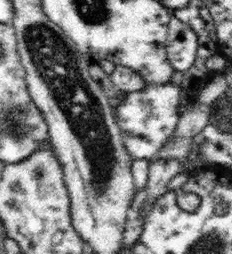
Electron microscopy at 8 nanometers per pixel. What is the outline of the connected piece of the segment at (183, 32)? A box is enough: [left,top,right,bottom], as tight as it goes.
[166,16,197,72]

